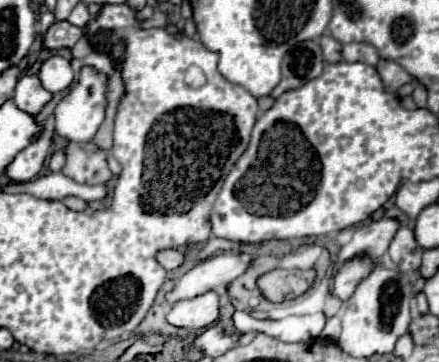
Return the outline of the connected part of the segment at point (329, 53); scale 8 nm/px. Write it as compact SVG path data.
M331 35L321 37L321 49L323 49L323 59L327 63L339 63L341 61L341 43L333 39Z

